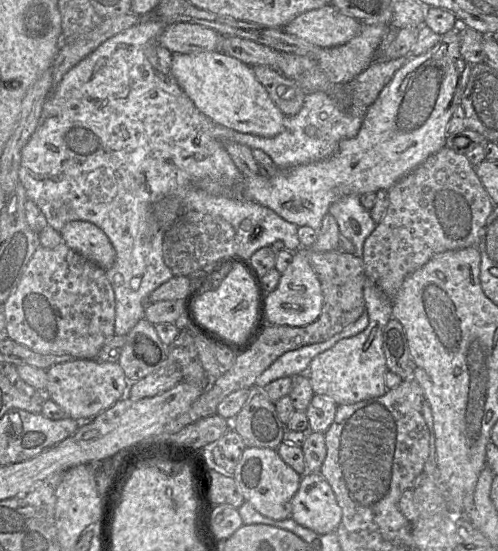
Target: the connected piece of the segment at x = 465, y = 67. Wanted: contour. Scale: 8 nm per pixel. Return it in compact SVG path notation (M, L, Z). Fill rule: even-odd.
M459 29L443 34L441 39L427 52L408 56L391 81L382 89L377 100L368 108L359 133L340 141L336 152L330 157L290 168L278 169L272 177L260 174L246 176L242 197L255 201L276 212L284 220L300 226L309 226L315 231L321 227L324 216L332 203L347 195L361 196L364 193L390 190L400 179L413 171L431 155L445 147L447 124L465 91L471 64L460 53Z

